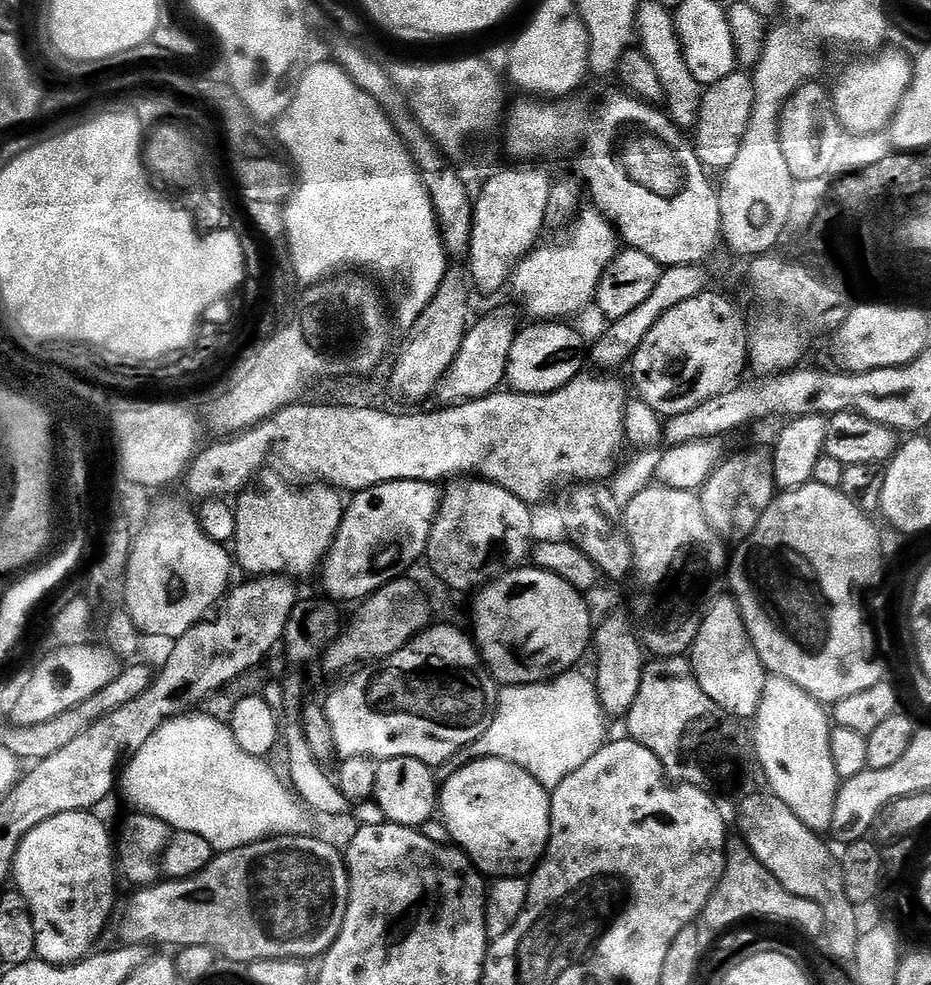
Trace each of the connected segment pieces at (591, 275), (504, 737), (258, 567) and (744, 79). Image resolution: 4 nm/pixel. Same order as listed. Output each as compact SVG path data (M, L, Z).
M596 206L581 207L578 215L567 225L564 240L557 244L536 246L512 270L510 291L536 322L564 322L575 312L591 305L599 290L604 271L621 251L622 241L615 224Z
M580 670L545 684L509 684L499 689L490 730L468 745L462 756L465 761L498 758L510 762L551 790L604 748L609 739L607 723L595 683Z
M268 484L264 492L245 490L235 501L234 560L249 577L310 575L328 559L342 526L346 504L339 491L312 486L300 490L304 492L288 492L289 485L284 484Z
M735 70L720 82L705 87L694 129L694 147L705 168L723 170L734 162L734 158L738 158L738 150L742 150L742 138L746 138L753 110L754 86L747 71Z

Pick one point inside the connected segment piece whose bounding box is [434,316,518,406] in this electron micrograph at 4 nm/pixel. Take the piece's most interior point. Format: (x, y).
(482, 364)

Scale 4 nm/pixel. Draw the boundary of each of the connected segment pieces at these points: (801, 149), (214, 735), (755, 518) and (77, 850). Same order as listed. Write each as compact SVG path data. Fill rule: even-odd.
M813 82L795 92L784 104L780 115L782 154L786 158L786 167L797 181L818 180L829 175L834 158L839 156L846 143L846 129L840 125L833 97L822 85Z
M200 715L168 720L127 761L122 788L124 784L124 796L133 804L131 807L162 818L177 832L194 832L199 828L216 854L281 836L305 835L309 831L309 813L273 765L254 754L228 752L234 745L231 727L225 721L223 724L212 716ZM196 776L200 776L200 812L204 815L200 824L196 824Z
M767 451L744 452L741 456L725 459L699 493L706 522L724 542L748 540L750 534L754 534L762 514L772 505L777 495L774 466Z
M91 811L67 812L42 822L42 826L34 826L18 846L16 860L12 863L11 879L15 891L19 892L34 918L36 956L45 964L67 966L84 959L97 947L96 939L103 934L107 924L109 927L117 907L118 865L114 855L114 836L108 833L107 826L98 817L92 815L96 814Z

